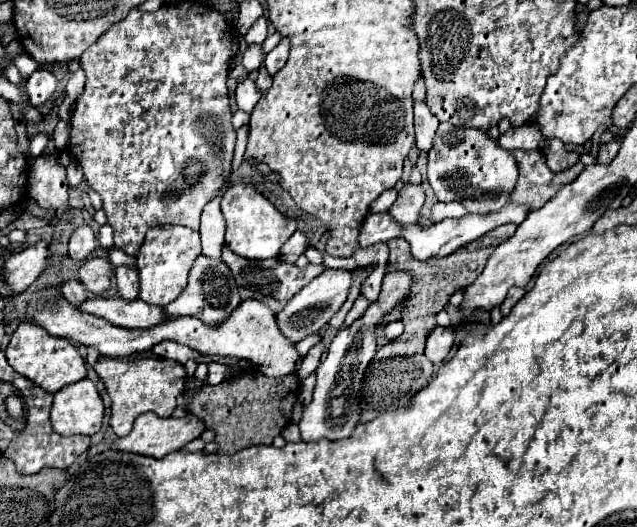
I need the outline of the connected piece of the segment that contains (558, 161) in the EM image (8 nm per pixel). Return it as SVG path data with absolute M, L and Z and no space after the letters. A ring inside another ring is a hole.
M559 141L557 143L549 143L549 149L545 149L545 155L547 155L547 165L553 171L565 171L573 163L579 161L579 155L565 151L563 143L559 143Z

